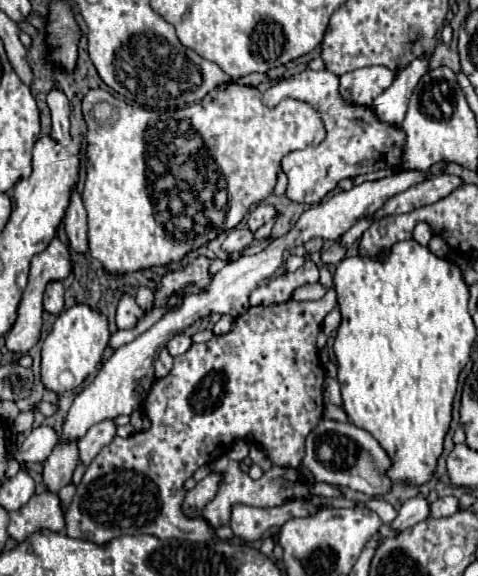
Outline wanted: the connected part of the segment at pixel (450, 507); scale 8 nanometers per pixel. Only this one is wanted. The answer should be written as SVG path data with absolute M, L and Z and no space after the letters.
M440 497L432 503L432 515L430 517L450 517L460 509L460 503L456 497Z

